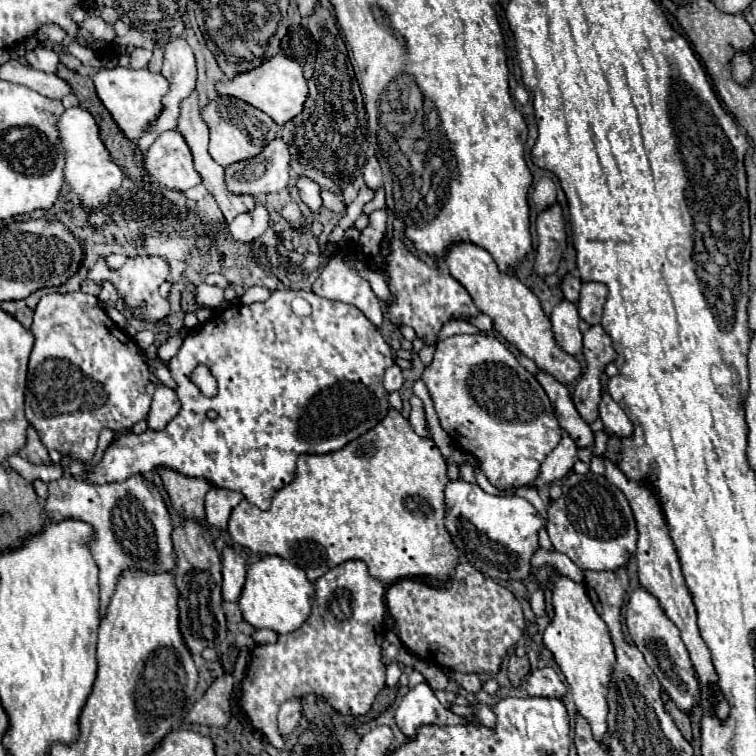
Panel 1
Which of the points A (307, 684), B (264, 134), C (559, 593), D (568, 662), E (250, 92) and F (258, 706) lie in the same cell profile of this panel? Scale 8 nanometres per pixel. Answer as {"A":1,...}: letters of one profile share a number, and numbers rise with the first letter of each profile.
{"A":1,"B":2,"C":3,"D":3,"E":4,"F":1}

